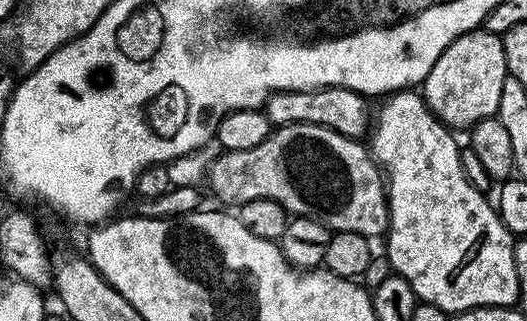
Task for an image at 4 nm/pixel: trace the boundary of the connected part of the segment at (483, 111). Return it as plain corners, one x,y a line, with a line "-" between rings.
485,29
470,30
468,34
459,36
435,60
431,72
427,72
423,83
423,97
431,112
443,125
460,132
464,128
472,128
485,118
492,118
499,108
499,95
503,92
503,80
507,76
505,68
505,44
496,34
489,34

